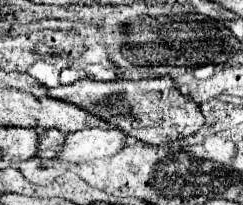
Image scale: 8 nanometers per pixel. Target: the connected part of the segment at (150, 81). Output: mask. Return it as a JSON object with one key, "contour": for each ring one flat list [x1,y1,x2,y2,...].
{"contour":[[165,76,161,78,143,78,143,80,79,80,69,86,49,88,51,98,59,98,71,104,79,104,87,112,103,118,111,126,125,130,125,134,135,136,147,144,165,144,179,138,185,138,197,132,203,124,199,106,181,94,179,88]]}

